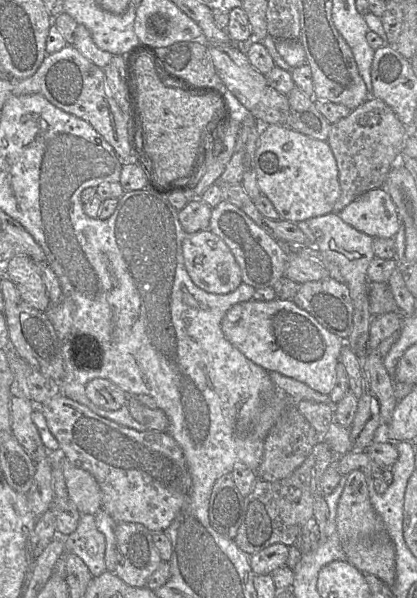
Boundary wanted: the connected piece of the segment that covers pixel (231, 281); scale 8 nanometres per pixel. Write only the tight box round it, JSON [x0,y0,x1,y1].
[182,229,242,294]

